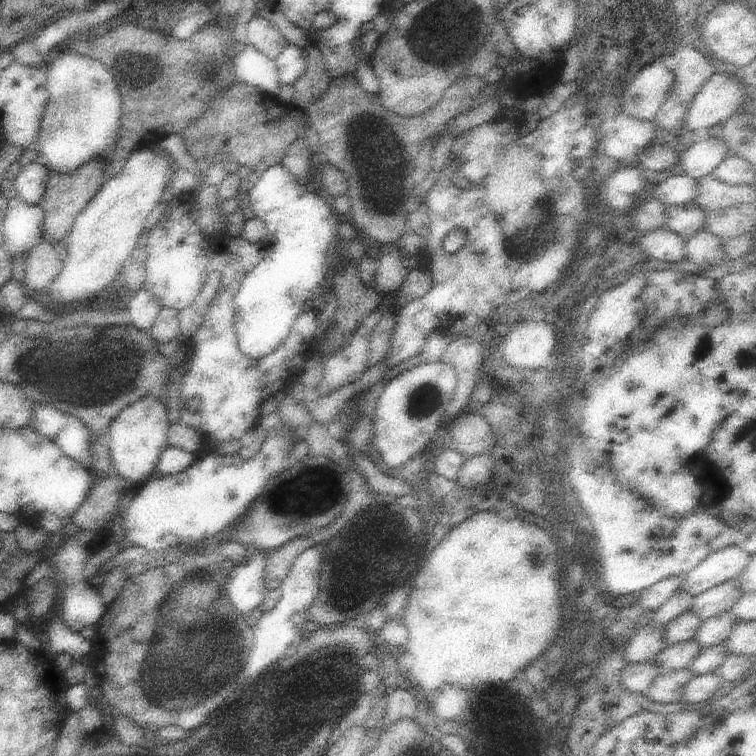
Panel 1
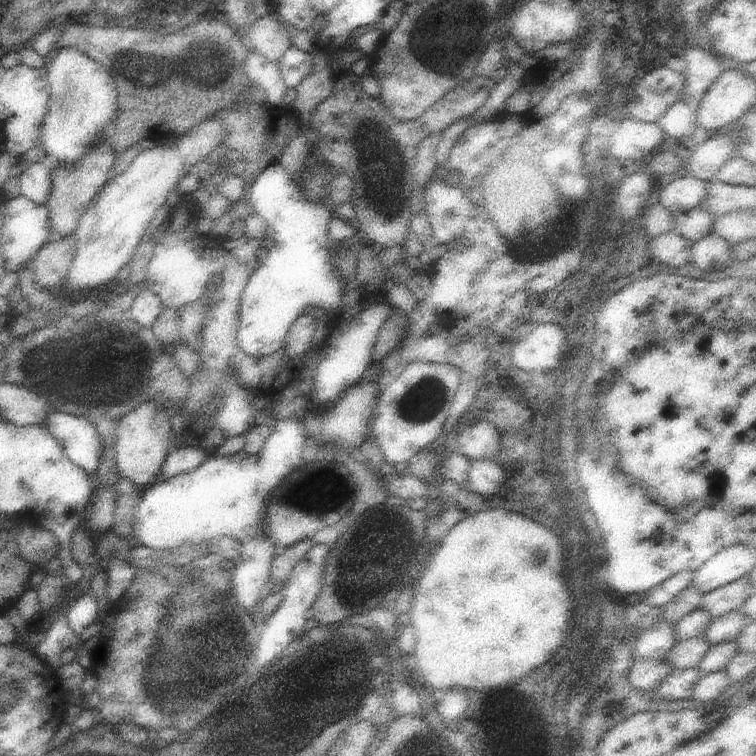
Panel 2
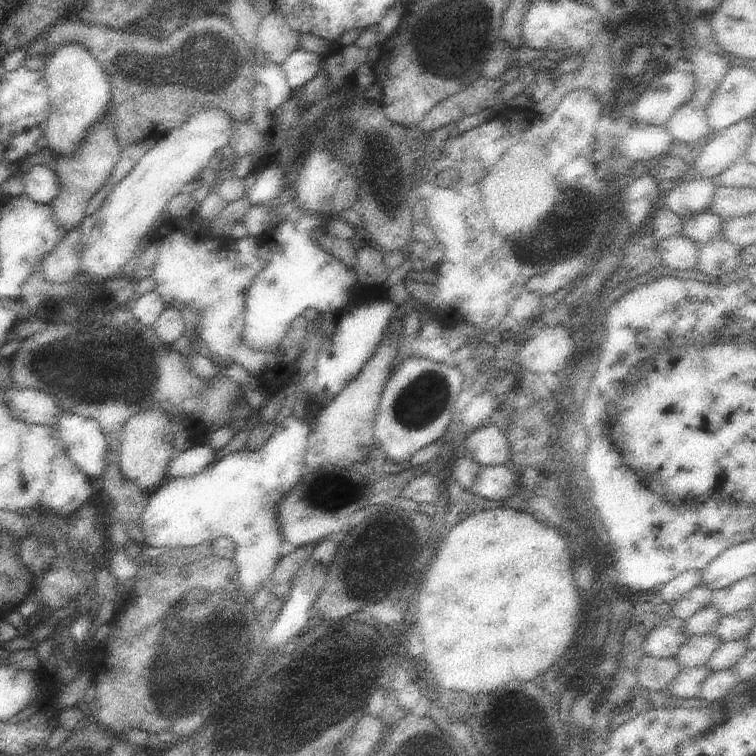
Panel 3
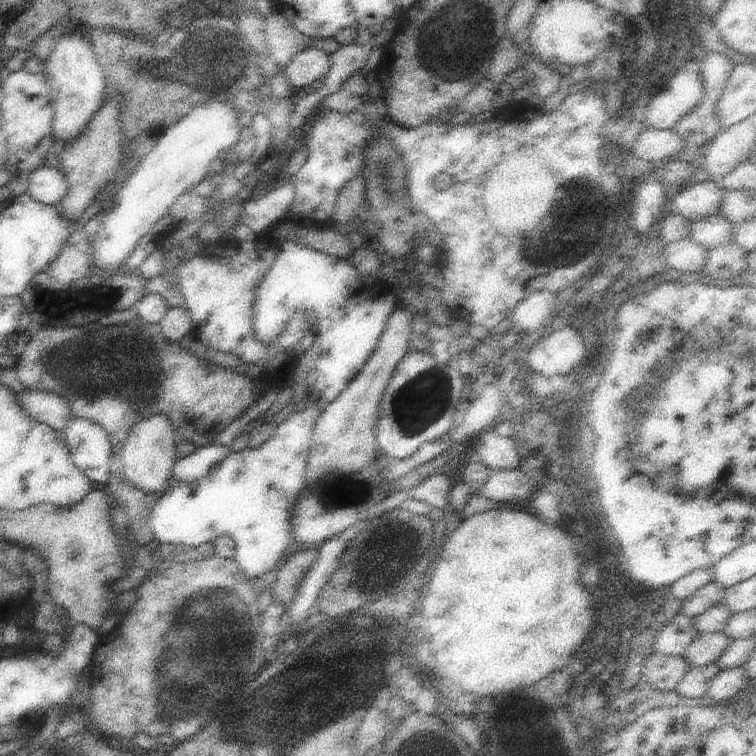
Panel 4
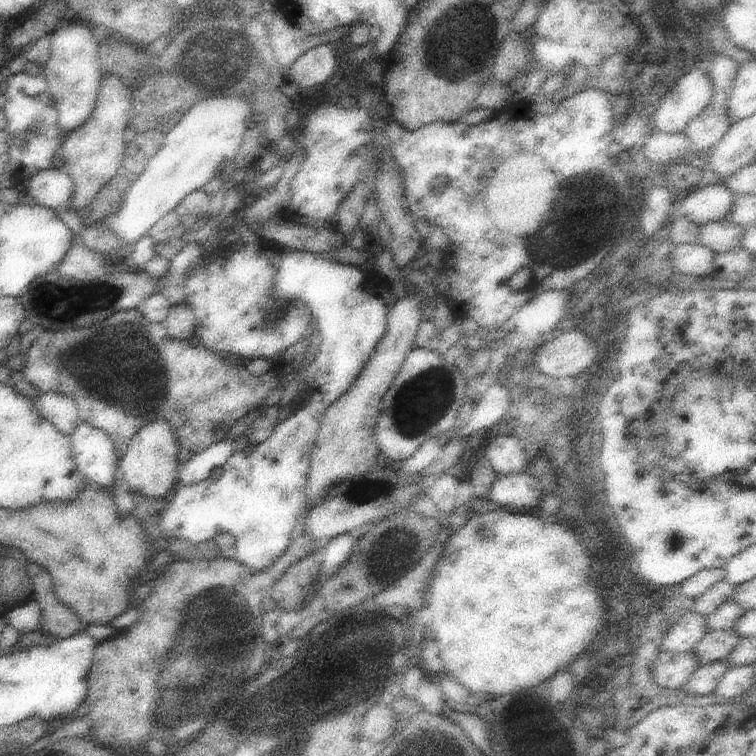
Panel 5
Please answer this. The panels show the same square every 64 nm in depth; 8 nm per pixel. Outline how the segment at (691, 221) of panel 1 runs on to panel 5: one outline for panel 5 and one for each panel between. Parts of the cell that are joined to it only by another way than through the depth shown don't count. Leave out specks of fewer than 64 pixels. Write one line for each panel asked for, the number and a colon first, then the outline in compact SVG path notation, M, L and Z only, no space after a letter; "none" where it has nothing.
2: M701 208L677 210L677 212L671 212L671 218L673 218L673 232L689 240L691 244L707 234L713 234L711 230L713 216L709 212L703 212Z
3: M699 212L691 218L681 218L681 230L685 238L697 242L699 246L709 240L725 238L721 232L721 218L711 212Z
4: M721 214L689 220L689 240L703 248L735 242L731 236L731 224L723 220Z
5: M711 220L707 224L697 224L697 232L697 242L707 246L713 254L741 246L743 228L729 220Z

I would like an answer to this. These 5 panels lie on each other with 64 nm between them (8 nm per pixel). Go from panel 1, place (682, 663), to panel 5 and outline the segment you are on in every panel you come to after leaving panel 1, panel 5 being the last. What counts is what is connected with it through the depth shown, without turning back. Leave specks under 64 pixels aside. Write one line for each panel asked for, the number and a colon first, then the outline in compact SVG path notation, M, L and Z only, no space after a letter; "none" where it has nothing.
2: M701 634L699 638L687 638L687 642L677 642L669 654L667 654L667 664L673 666L675 670L689 670L689 668L697 668L699 662L703 660L703 656L709 650L709 642L705 640L705 636Z
3: M693 636L689 638L677 652L677 664L681 664L683 668L703 668L709 664L709 660L713 658L713 654L719 650L719 646L723 644L721 638L713 636Z
4: M715 632L715 634L701 634L697 636L681 654L689 666L693 668L703 668L707 664L715 664L715 660L721 658L721 654L727 650L727 646L733 640L725 632Z
5: M715 630L715 632L707 632L701 638L701 642L695 646L693 652L699 656L703 666L707 666L707 664L713 664L713 662L727 660L735 652L735 648L741 640L743 638L737 630L729 630L729 632L727 630L723 630L723 632Z

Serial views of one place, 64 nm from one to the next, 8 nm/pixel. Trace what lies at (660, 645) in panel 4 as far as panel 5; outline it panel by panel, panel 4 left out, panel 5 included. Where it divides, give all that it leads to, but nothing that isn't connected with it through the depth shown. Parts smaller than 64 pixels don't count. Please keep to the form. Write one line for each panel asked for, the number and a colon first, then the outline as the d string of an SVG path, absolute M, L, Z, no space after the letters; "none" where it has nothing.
5: M691 610L663 638L661 652L675 652L675 654L693 652L707 632L711 632L707 624L707 616Z

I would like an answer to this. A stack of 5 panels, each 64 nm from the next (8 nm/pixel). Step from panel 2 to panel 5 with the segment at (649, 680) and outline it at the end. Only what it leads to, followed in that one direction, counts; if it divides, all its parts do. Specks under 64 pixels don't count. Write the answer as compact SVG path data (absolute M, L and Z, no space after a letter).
M661 652L655 662L653 676L661 688L679 690L689 682L693 672L699 670L701 666L703 666L703 662L699 660L699 656L695 652L683 652L683 654Z

